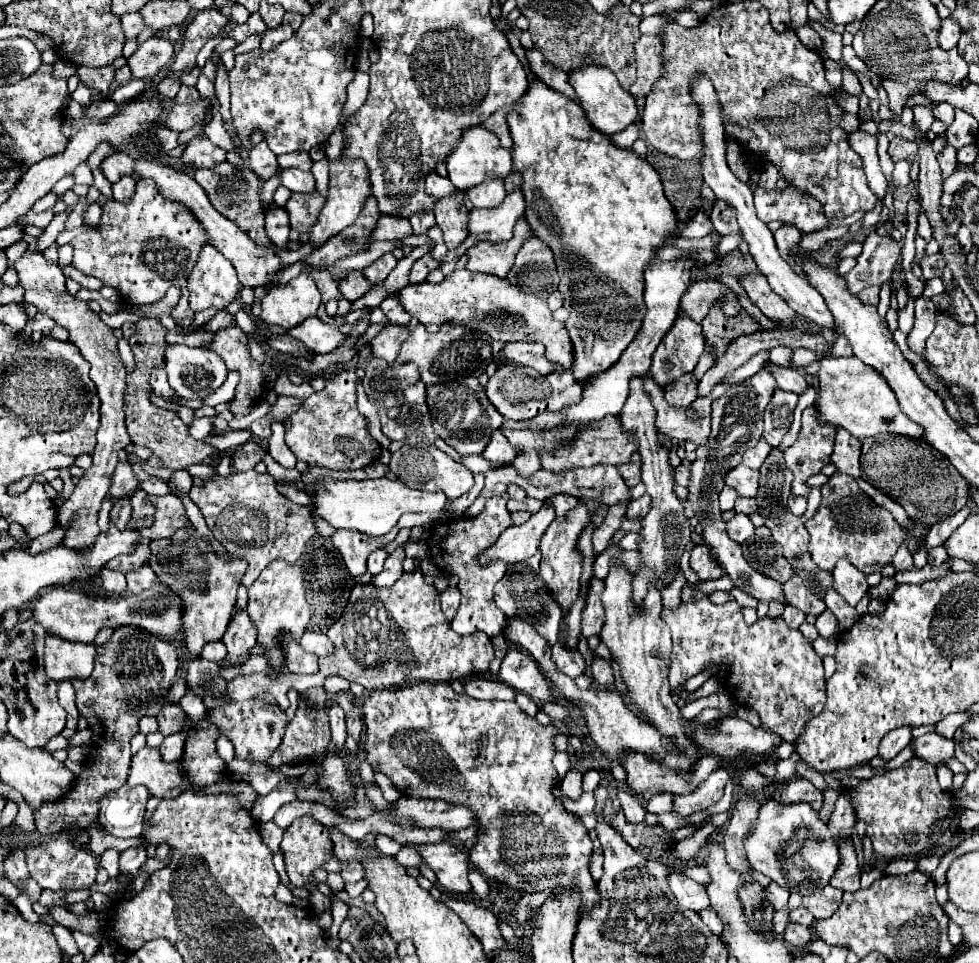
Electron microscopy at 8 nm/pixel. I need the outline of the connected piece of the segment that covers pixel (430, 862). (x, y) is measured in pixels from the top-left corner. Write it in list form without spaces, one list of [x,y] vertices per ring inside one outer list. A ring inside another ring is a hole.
[[[452,842],[440,844],[406,844],[416,848],[426,866],[434,870],[438,882],[450,892],[470,892],[468,854]]]

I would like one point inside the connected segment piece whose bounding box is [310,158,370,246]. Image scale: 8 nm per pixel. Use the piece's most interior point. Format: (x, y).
(349, 186)

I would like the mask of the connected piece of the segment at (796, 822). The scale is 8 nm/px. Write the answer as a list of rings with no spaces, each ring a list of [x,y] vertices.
[[[768,800],[760,808],[760,816],[754,822],[754,830],[746,836],[744,846],[748,860],[754,870],[768,876],[772,882],[788,890],[800,890],[802,896],[814,894],[830,884],[830,878],[840,866],[838,844],[830,834],[828,826],[820,820],[818,812],[806,804],[780,804]]]

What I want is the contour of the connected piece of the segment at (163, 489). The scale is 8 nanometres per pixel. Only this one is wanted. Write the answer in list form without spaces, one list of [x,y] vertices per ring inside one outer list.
[[[152,478],[152,480],[146,480],[146,482],[142,482],[142,486],[140,486],[144,492],[148,492],[148,494],[154,494],[154,496],[164,496],[164,494],[168,494],[170,492],[170,488],[168,488],[168,484],[166,482],[162,482],[162,480],[158,480],[158,478]]]

